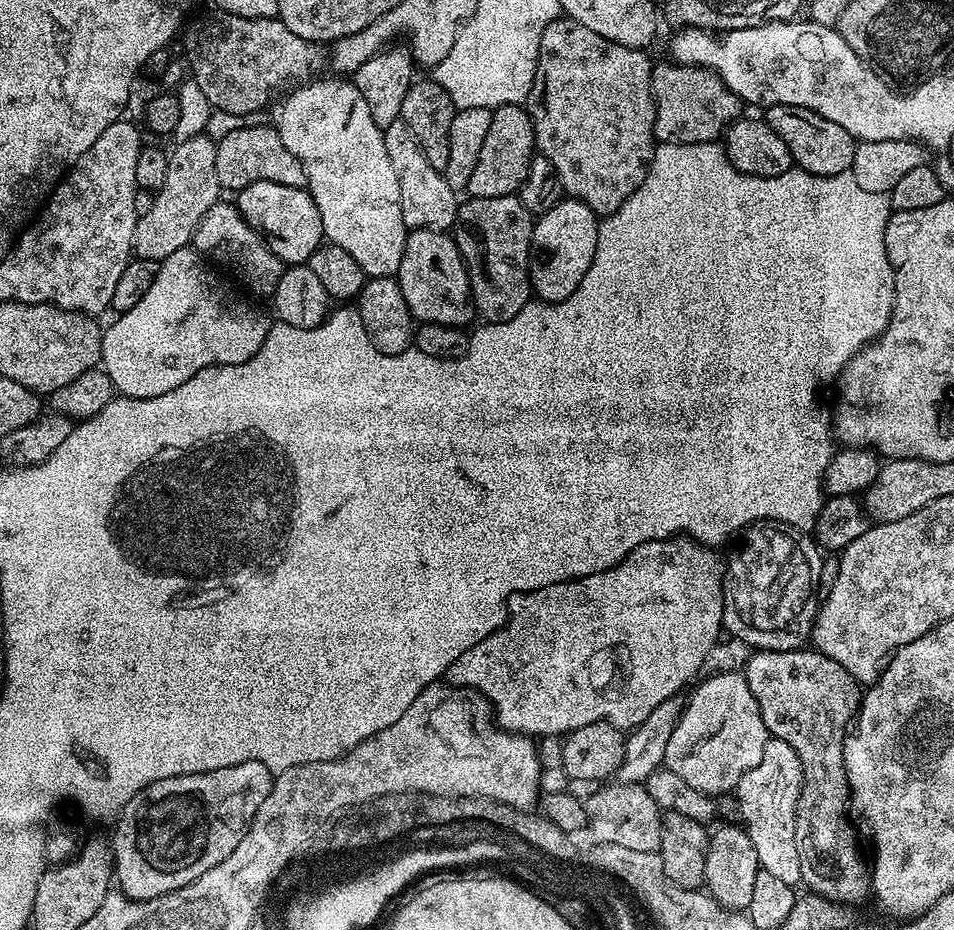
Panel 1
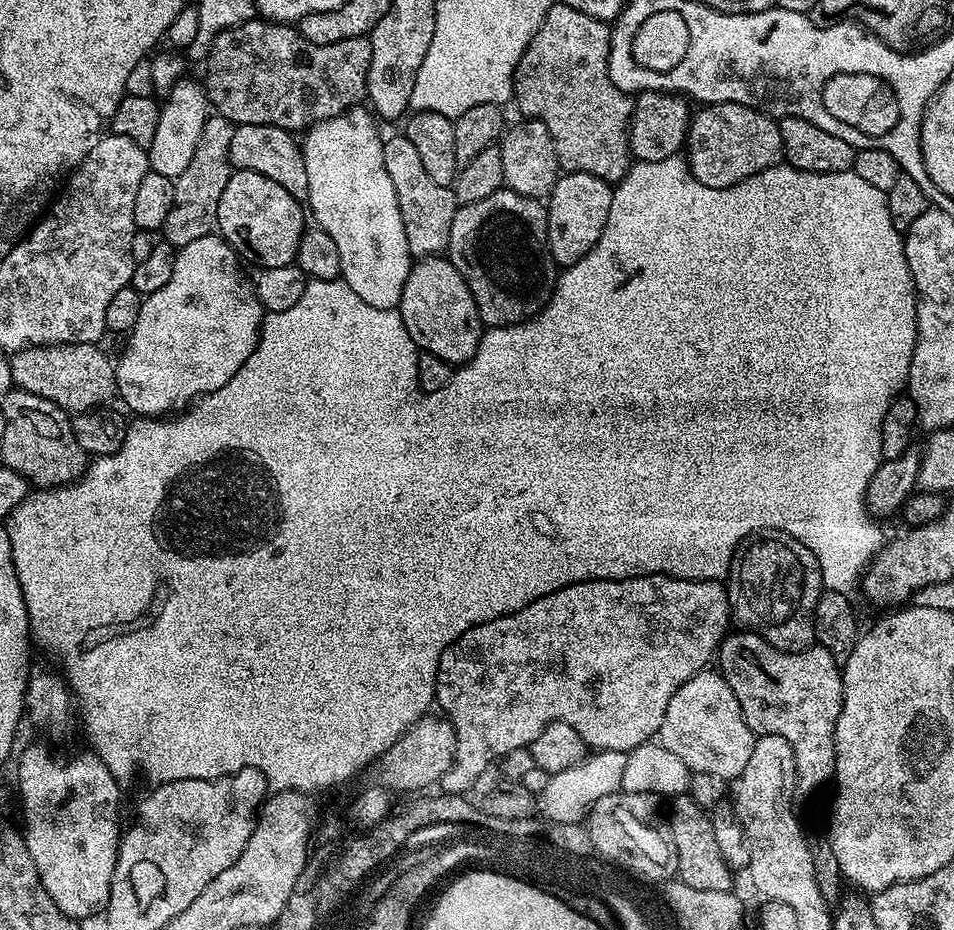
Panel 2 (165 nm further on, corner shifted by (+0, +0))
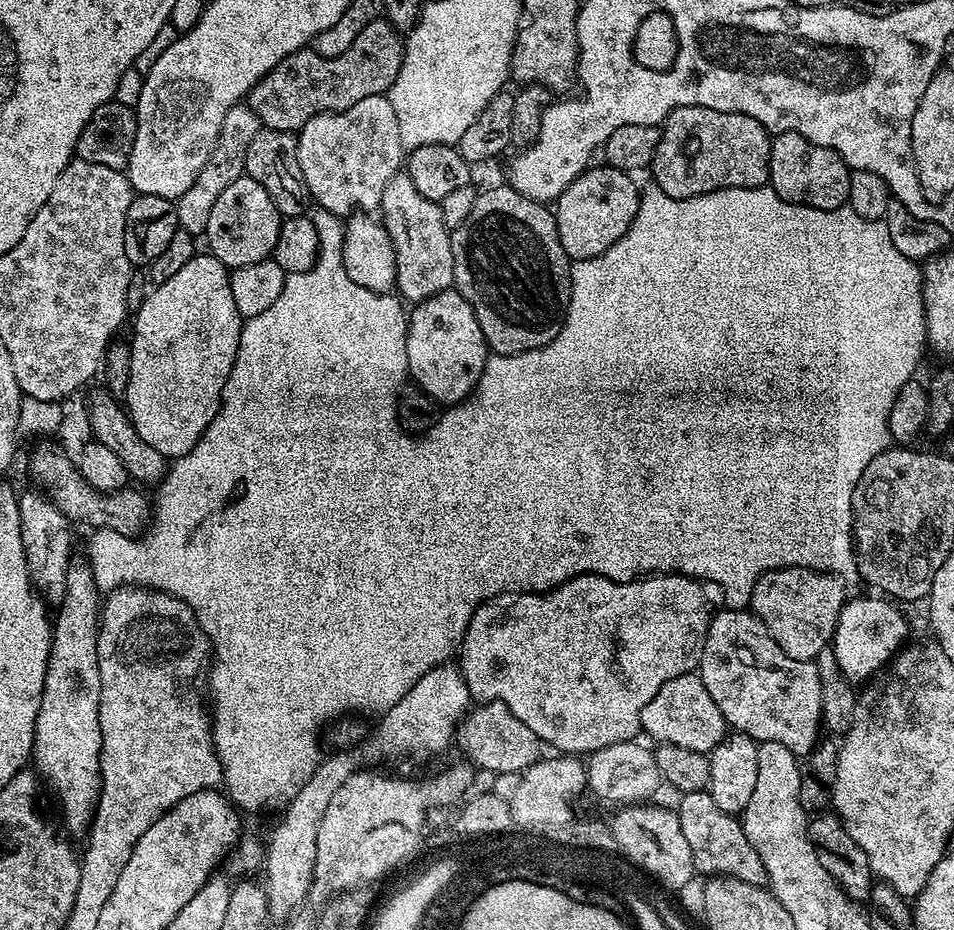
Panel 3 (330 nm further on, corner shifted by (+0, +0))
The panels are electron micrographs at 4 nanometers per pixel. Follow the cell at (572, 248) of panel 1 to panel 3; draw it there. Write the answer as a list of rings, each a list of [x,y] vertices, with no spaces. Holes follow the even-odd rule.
[[[607,166],[596,167],[585,168],[554,201],[558,238],[569,261],[594,258],[610,250],[610,246],[614,246],[614,242],[618,242],[618,238],[630,230],[630,222],[634,222],[640,209],[641,189],[636,188],[632,181],[635,179],[629,173]]]

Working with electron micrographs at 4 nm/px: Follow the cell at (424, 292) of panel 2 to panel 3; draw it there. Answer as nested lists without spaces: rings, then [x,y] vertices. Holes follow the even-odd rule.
[[[455,287],[421,300],[413,308],[416,309],[411,309],[406,334],[406,362],[411,383],[425,392],[431,400],[436,401],[437,405],[458,404],[476,389],[476,383],[484,373],[484,363],[490,355],[488,343],[482,334],[482,326],[478,326],[478,318],[470,302],[466,302],[466,298],[462,298],[462,294],[457,292]]]

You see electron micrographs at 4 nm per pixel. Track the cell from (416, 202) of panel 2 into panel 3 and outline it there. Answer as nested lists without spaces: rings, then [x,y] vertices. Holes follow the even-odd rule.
[[[397,174],[390,178],[390,182],[386,182],[386,190],[382,190],[382,202],[378,212],[379,215],[384,215],[382,225],[388,232],[396,255],[395,291],[405,301],[419,302],[453,287],[452,237],[446,222],[442,222],[439,203],[423,197],[407,174]]]

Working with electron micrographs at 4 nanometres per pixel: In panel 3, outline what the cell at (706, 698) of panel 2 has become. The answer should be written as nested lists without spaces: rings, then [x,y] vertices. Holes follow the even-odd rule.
[[[687,672],[662,686],[650,702],[642,709],[640,727],[660,744],[673,744],[703,753],[714,751],[724,741],[729,731],[728,723],[722,718],[722,710],[714,706],[714,698],[702,686],[702,678],[696,672]]]

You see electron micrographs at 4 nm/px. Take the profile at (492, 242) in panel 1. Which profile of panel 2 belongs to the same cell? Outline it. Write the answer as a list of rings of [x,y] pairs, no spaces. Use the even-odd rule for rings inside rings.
[[[506,186],[500,188],[494,194],[490,194],[490,198],[482,198],[482,202],[470,202],[457,207],[454,222],[450,222],[450,238],[448,239],[446,256],[458,270],[458,274],[462,274],[462,278],[478,306],[481,325],[488,328],[505,328],[507,324],[521,324],[522,321],[529,320],[530,317],[536,315],[537,312],[542,311],[548,305],[548,299],[552,297],[552,289],[556,287],[558,265],[551,254],[548,253],[548,209],[541,201],[512,192]]]

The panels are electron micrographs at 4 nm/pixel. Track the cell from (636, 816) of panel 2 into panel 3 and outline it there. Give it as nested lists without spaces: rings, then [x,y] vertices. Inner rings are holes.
[[[652,802],[631,803],[619,809],[617,816],[610,820],[619,855],[632,860],[668,860],[660,866],[660,878],[670,884],[683,886],[697,875],[694,858],[690,858],[690,846],[682,835],[682,822],[675,811],[655,808]]]

